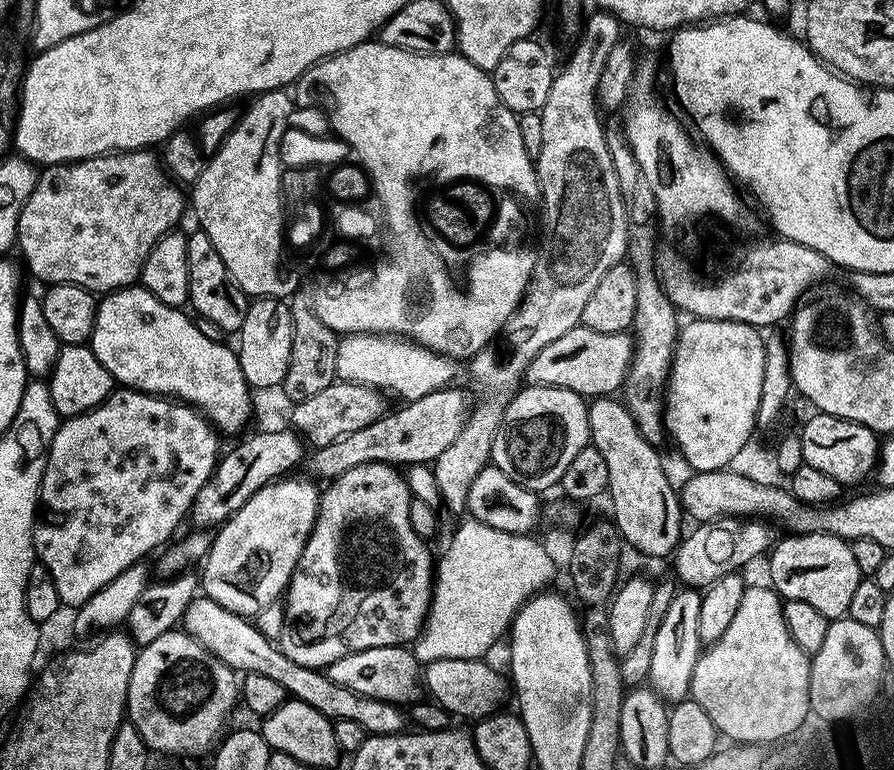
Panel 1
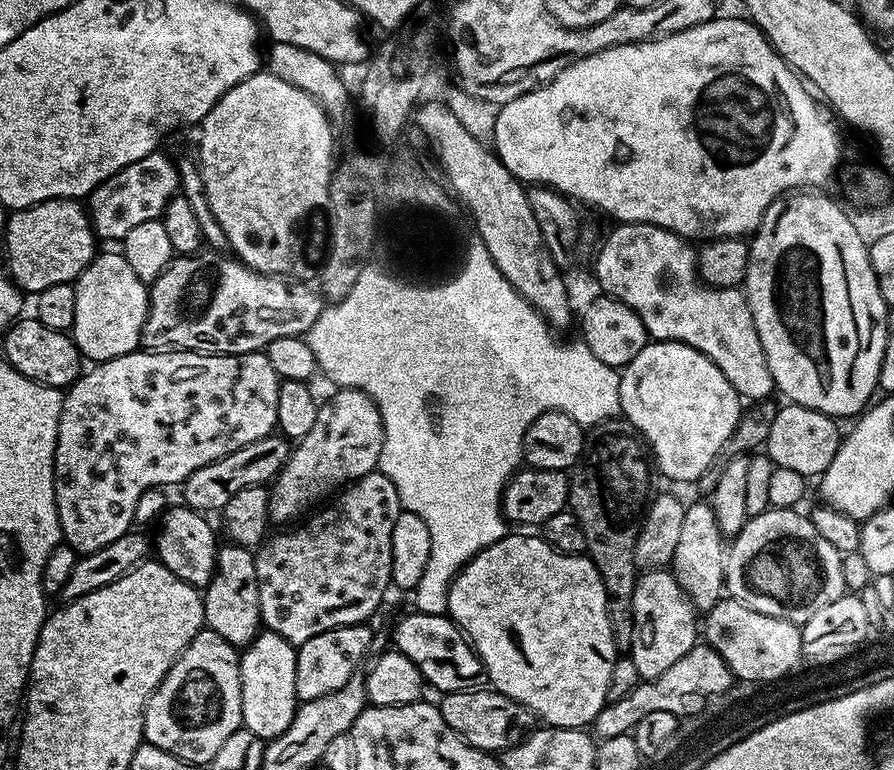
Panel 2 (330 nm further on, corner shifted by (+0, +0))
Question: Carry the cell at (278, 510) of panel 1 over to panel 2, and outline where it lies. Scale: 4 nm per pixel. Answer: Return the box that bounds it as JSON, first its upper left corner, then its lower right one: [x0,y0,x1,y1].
[268,388,384,524]

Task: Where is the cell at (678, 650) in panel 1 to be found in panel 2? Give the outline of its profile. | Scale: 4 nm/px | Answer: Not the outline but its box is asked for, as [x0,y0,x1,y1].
[670,503,725,614]

